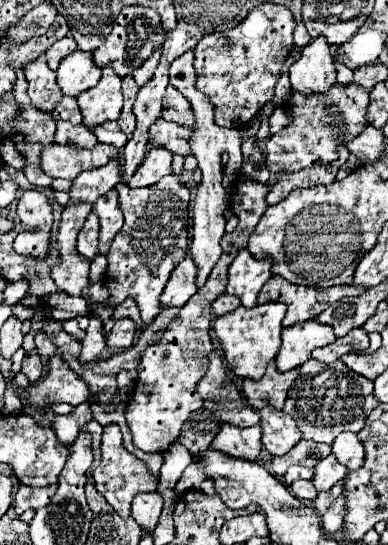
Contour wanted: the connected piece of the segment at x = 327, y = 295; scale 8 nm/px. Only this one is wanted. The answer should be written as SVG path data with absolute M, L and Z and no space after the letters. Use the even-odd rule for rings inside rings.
M271 276L269 282L261 288L257 302L283 302L287 304L287 314L283 318L283 326L291 326L295 322L305 322L323 312L331 302L339 298L357 296L363 290L353 290L351 286L331 286L331 288L313 288L291 284L281 276Z

